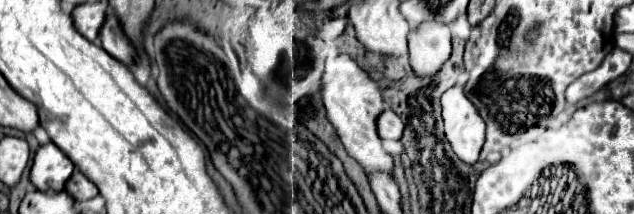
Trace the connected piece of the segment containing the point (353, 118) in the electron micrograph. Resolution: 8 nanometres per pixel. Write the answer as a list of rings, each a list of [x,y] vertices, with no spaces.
[[[340,54],[325,66],[322,74],[322,99],[328,111],[328,121],[336,127],[338,137],[366,173],[382,171],[392,175],[392,157],[382,149],[382,141],[376,133],[376,119],[384,111],[382,93],[376,81],[372,81],[368,74],[347,54]]]

